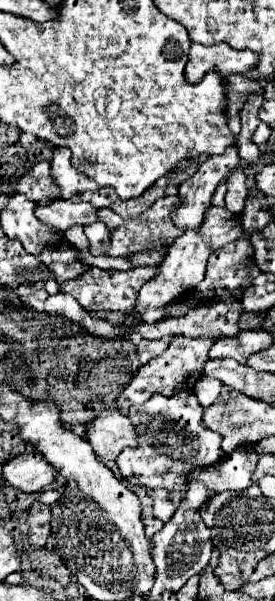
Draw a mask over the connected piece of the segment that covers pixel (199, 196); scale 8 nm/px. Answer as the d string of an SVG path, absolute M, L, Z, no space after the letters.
M234 145L222 155L208 157L202 163L202 167L196 171L196 175L192 175L184 185L180 185L182 205L172 211L172 219L176 227L198 229L202 225L204 213L210 207L210 199L212 193L216 191L216 185L236 169L238 161L240 157Z

